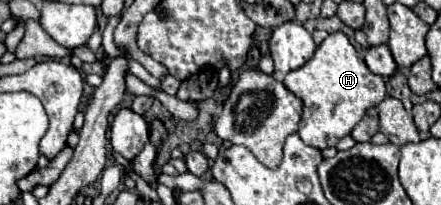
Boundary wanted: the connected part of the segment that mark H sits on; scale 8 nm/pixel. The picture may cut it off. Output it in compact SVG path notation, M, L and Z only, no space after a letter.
M343 32L329 34L317 46L315 56L305 66L289 72L283 84L303 100L303 116L297 134L307 146L319 150L335 146L343 136L349 136L365 112L377 106L387 94L385 80L367 68L365 60Z

